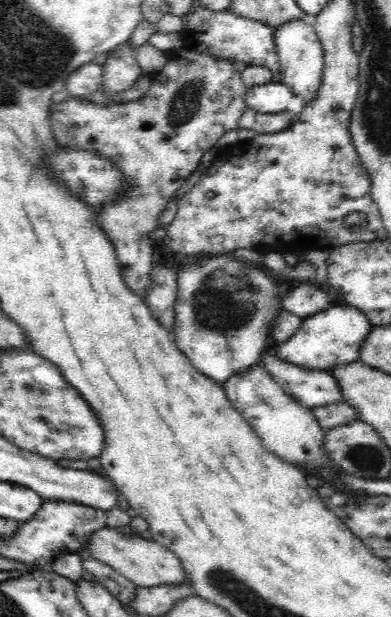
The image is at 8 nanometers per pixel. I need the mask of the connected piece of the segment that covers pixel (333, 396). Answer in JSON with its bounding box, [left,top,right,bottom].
[262,353,343,408]

